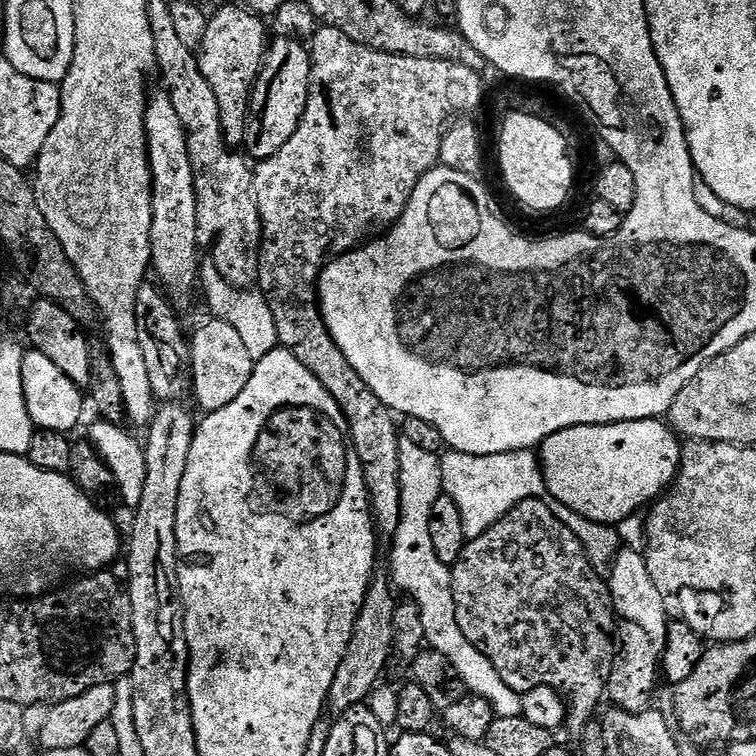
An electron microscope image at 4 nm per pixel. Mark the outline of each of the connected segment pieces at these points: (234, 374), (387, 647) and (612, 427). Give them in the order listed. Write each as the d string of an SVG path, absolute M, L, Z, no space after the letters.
M208 318L208 321L190 336L192 354L192 387L191 395L196 395L200 403L201 413L222 410L222 406L230 406L242 390L246 390L246 382L250 382L252 360L246 345L230 323Z
M377 575L368 587L362 610L354 622L350 646L342 658L342 666L338 666L338 674L334 674L334 682L328 691L328 704L333 713L339 714L363 705L381 683L380 675L381 678L385 675L395 638L394 612L398 603L397 597L392 597L392 592L394 593L394 588L387 575Z
M663 419L623 420L617 424L583 424L558 430L544 439L538 448L538 459L548 487L548 496L562 502L582 518L599 524L620 526L640 507L651 505L676 479L680 470L681 441Z

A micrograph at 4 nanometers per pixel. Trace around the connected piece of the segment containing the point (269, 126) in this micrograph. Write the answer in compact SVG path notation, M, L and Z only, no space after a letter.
M277 35L264 54L264 64L256 75L256 86L248 106L248 125L242 148L253 161L268 160L282 150L290 138L294 138L304 117L311 81L312 57L309 49L298 39Z

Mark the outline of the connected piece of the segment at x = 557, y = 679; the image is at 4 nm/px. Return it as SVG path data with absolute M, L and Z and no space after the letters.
M547 499L523 500L518 502L518 506L514 506L514 510L510 510L501 520L494 522L490 530L486 530L478 538L468 540L458 562L451 565L451 569L454 610L458 618L458 626L462 626L462 634L466 634L466 638L470 638L472 645L490 658L494 670L502 674L502 682L506 682L506 686L510 686L514 691L523 694L535 688L555 688L557 692L567 697L567 731L570 730L576 734L583 733L586 725L593 723L595 716L592 715L595 714L600 699L602 701L605 699L608 690L610 670L618 655L618 640L614 635L618 628L618 617L612 607L612 596L608 592L605 577L588 560L588 551L574 534L574 530L570 530L566 522L562 522L554 515L552 505Z

